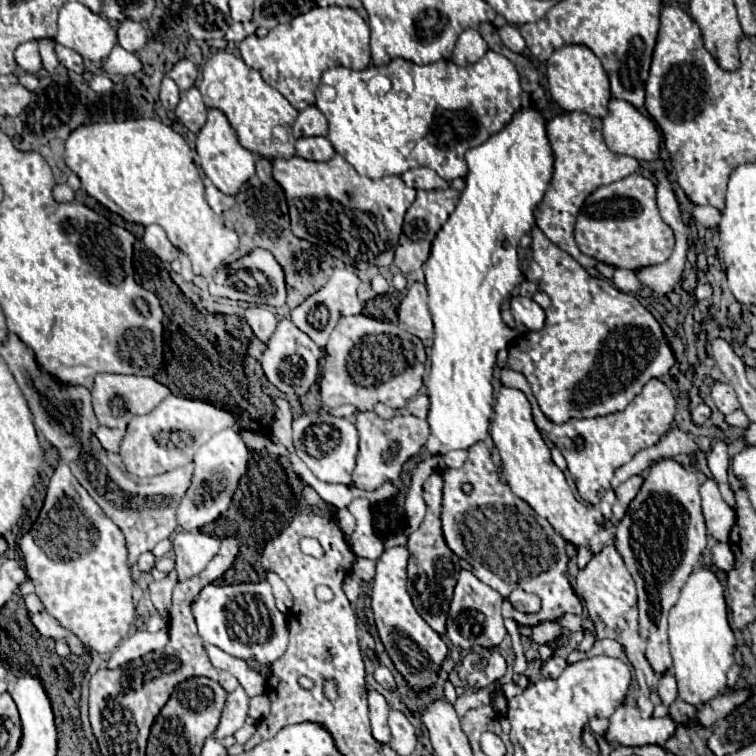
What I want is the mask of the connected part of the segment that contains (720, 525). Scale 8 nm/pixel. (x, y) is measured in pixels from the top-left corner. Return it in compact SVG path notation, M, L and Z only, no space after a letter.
M705 480L701 484L701 500L703 500L703 516L707 532L719 542L727 542L729 532L735 524L735 512L723 502L715 480Z

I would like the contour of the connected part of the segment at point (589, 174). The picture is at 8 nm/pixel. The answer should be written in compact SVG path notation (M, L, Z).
M565 112L565 114L555 116L553 120L547 122L547 136L553 148L555 166L553 166L553 178L545 192L545 198L535 210L535 220L537 220L537 226L543 230L543 234L553 244L569 252L583 268L591 268L597 264L597 260L591 256L585 256L577 248L575 238L573 238L573 226L575 226L577 212L593 190L633 174L639 168L639 162L630 156L619 156L611 152L603 142L601 120L589 114Z

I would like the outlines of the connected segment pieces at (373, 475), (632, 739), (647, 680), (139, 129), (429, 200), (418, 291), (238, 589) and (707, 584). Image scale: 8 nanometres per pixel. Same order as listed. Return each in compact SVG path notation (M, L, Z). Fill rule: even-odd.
M359 412L355 426L359 432L359 454L357 466L353 470L353 486L369 492L377 490L385 482L397 480L403 462L415 456L429 436L429 424L411 414L399 414L395 418L381 420L375 412Z
M619 706L613 716L609 718L609 732L607 742L621 744L621 746L643 746L643 744L657 744L663 746L665 740L675 732L675 722L667 718L643 720L635 706Z
M613 544L605 546L599 554L595 554L589 560L589 564L583 570L579 570L579 574L575 578L575 592L577 592L579 598L585 600L589 617L594 623L596 639L614 639L615 637L614 640L617 640L623 646L629 662L635 668L635 678L639 682L641 696L649 698L651 690L659 682L659 676L655 674L655 670L647 662L647 658L645 658L645 642L641 640L641 636L637 632L637 592L635 592L635 582L633 582L631 574L627 572L627 568L625 568L625 564L623 564L623 560L621 560L621 556L619 556L619 552L615 550Z
M157 118L97 122L79 126L79 130L73 130L65 142L65 164L79 176L87 194L103 206L107 206L110 212L119 214L127 222L137 222L143 226L159 224L167 232L169 242L189 256L195 274L213 274L221 266L221 262L227 256L231 256L239 246L237 234L223 226L221 218L205 202L203 178L199 174L198 166L193 162L187 142L181 134L173 132Z
M447 188L447 190L417 190L415 202L411 204L411 208L405 214L403 234L401 234L397 250L395 250L395 266L403 274L415 272L425 264L425 260L429 258L429 248L431 248L435 234L447 222L449 214L455 210L455 198L457 196L459 196L459 192L455 192L453 188Z
M415 282L409 286L405 298L399 306L399 326L421 338L425 344L433 340L433 322L427 310L427 290L425 284Z
M249 582L249 584L229 584L217 586L207 584L199 598L191 604L199 636L207 644L215 644L231 656L255 658L259 664L273 664L287 650L287 618L277 610L275 598L269 582ZM249 626L249 636L247 636Z
M697 568L685 582L677 604L669 612L669 644L681 700L701 706L725 692L725 674L733 664L735 636L727 620L725 590L713 570Z

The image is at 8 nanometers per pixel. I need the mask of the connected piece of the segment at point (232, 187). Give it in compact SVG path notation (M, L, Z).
M211 108L207 112L207 122L201 128L201 132L197 134L197 154L201 158L201 168L207 174L207 178L225 194L235 196L239 192L239 188L255 174L255 158L249 150L245 150L239 140L235 130L231 128L231 124L227 122L225 114L217 108Z

